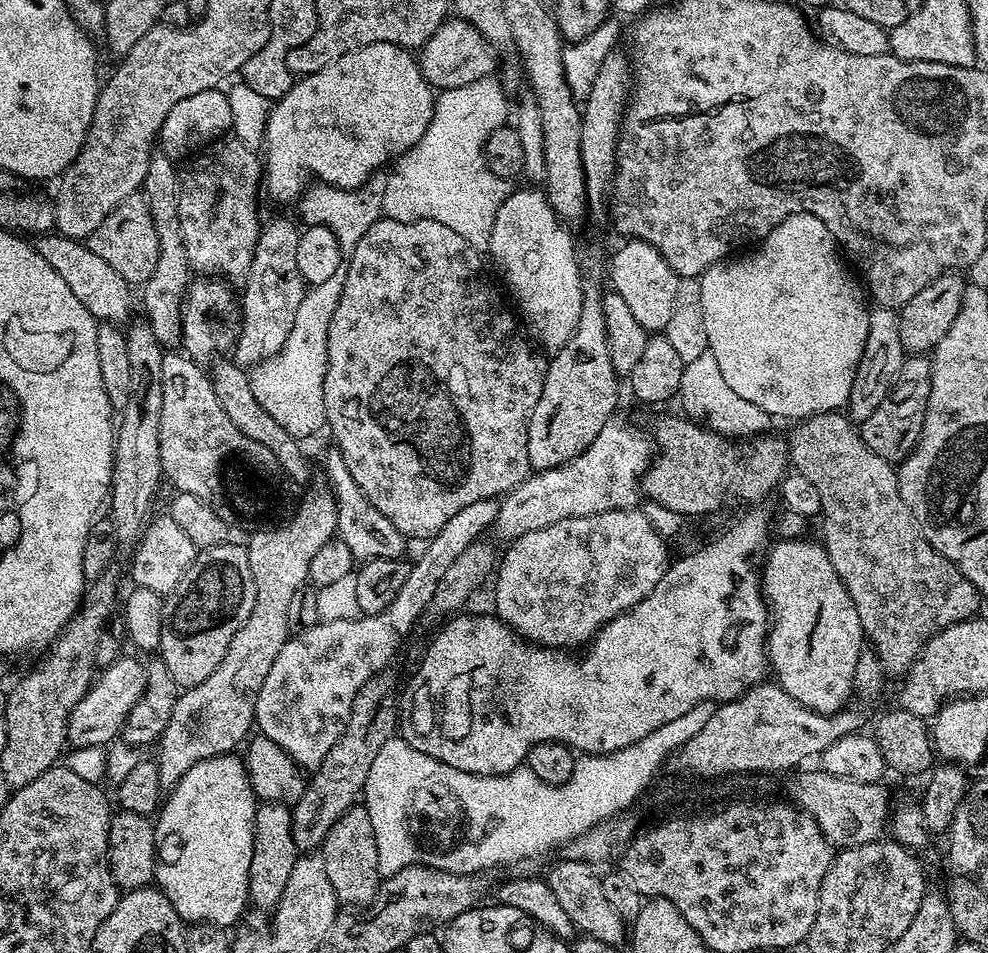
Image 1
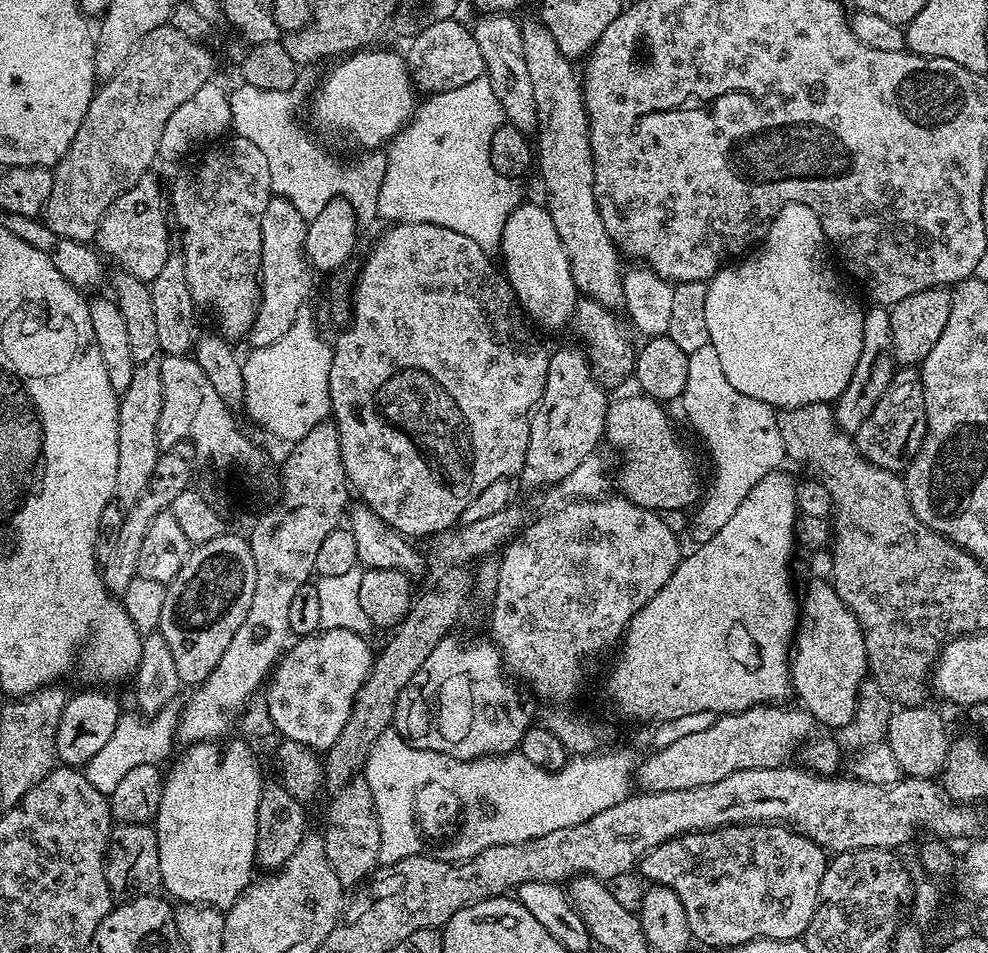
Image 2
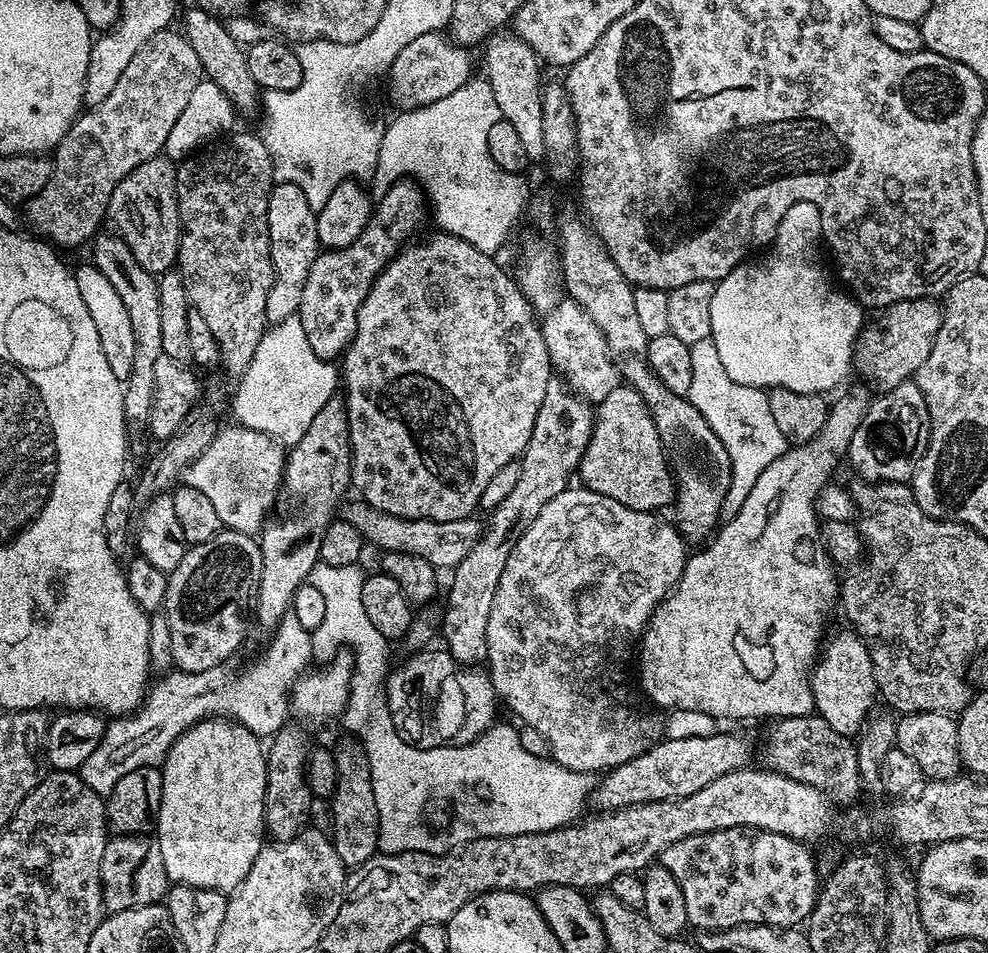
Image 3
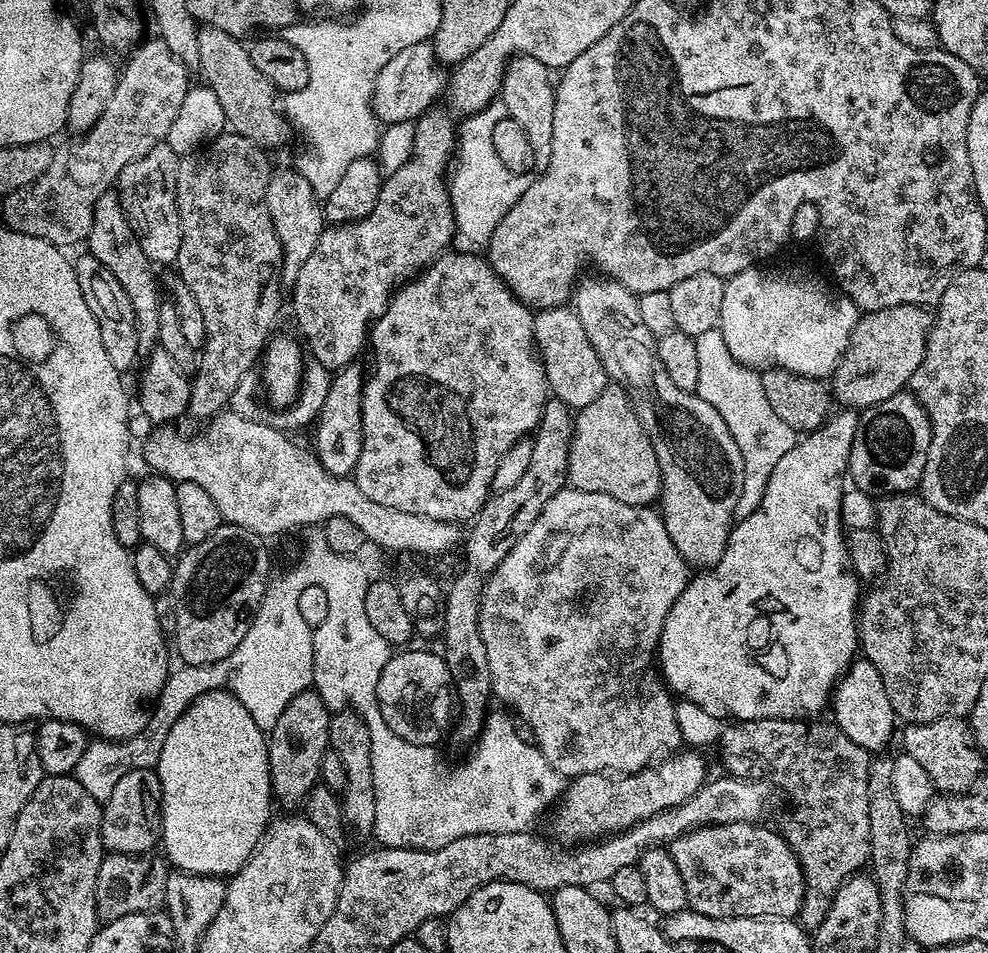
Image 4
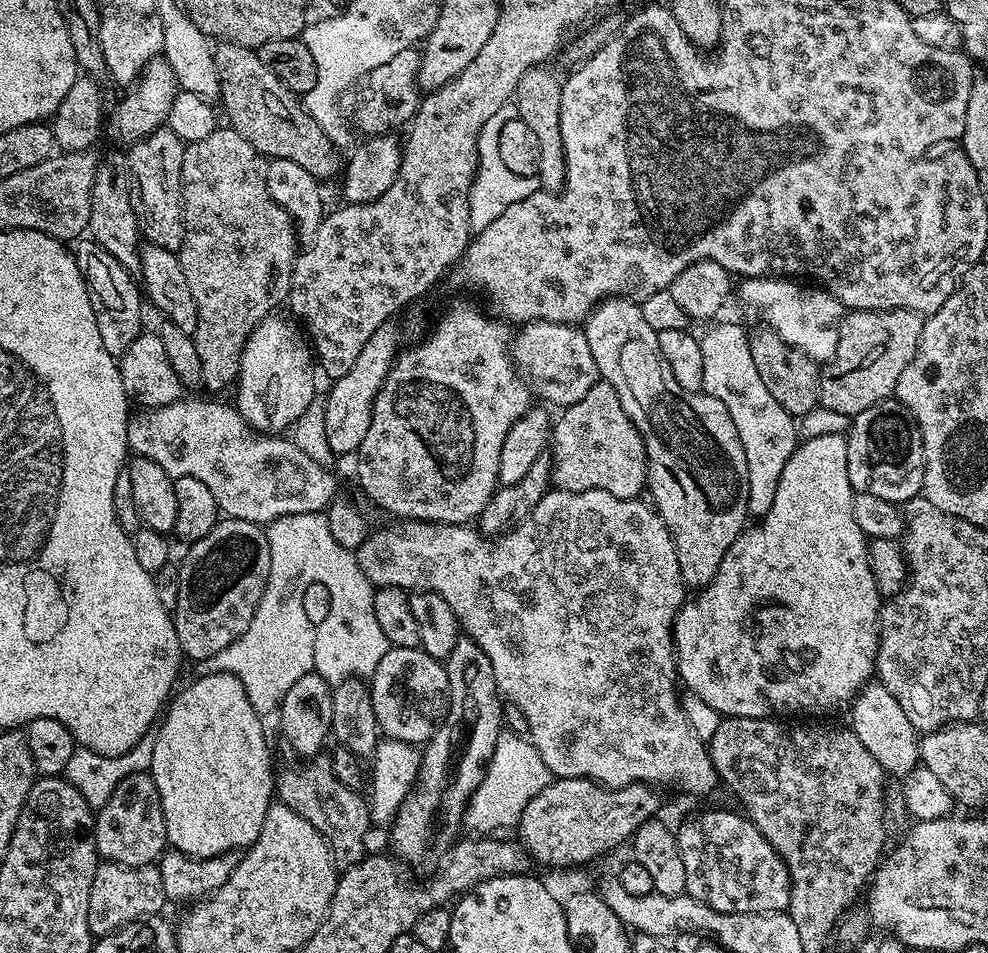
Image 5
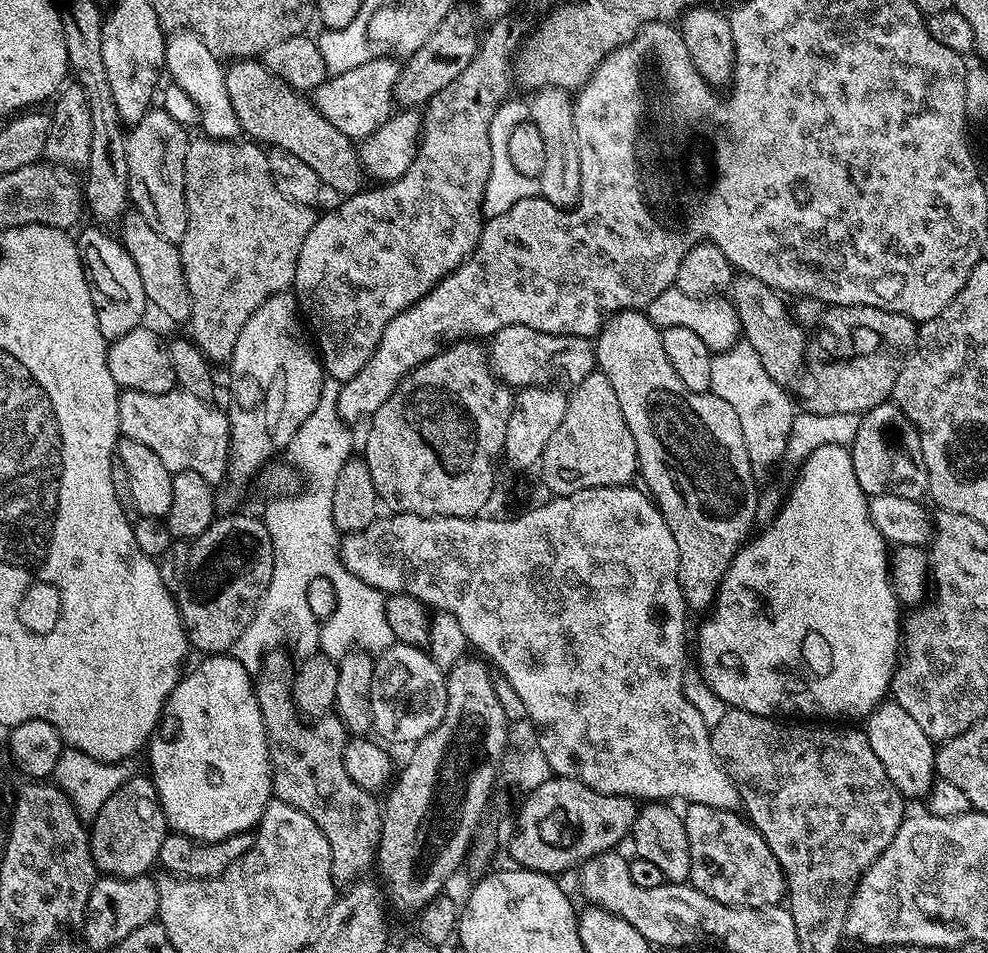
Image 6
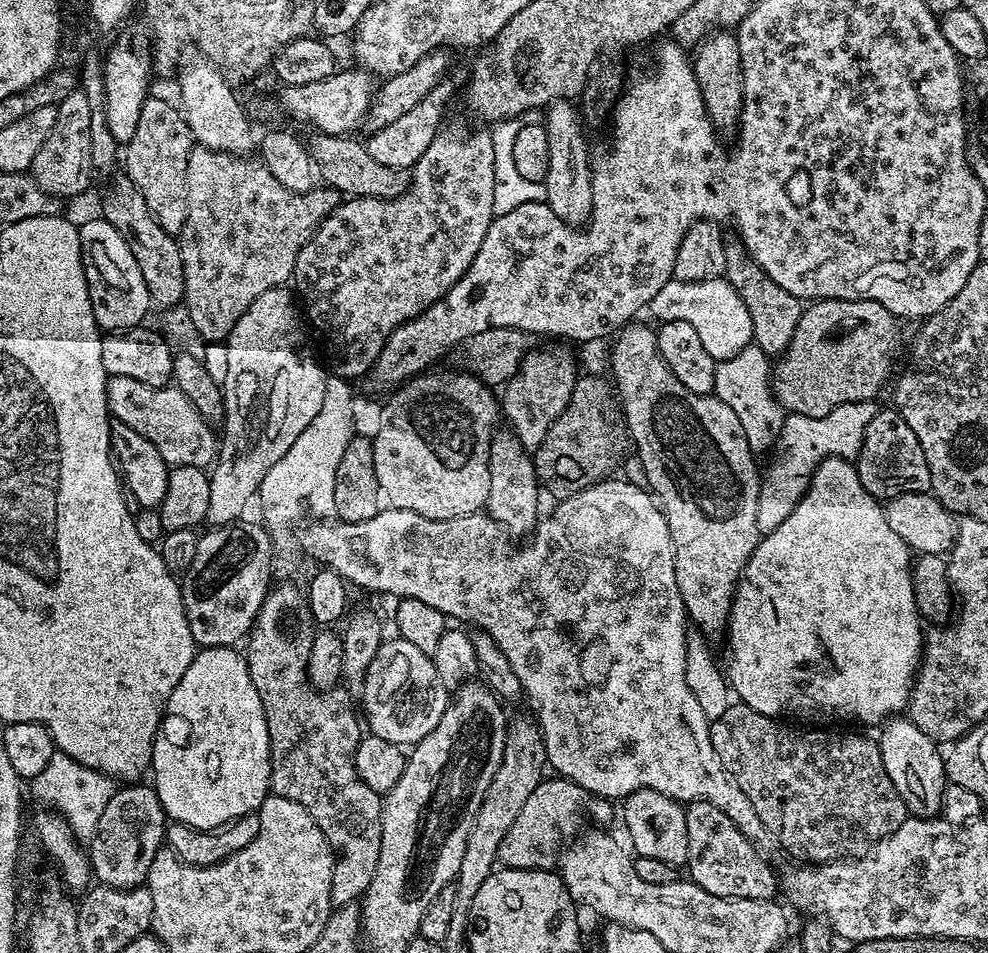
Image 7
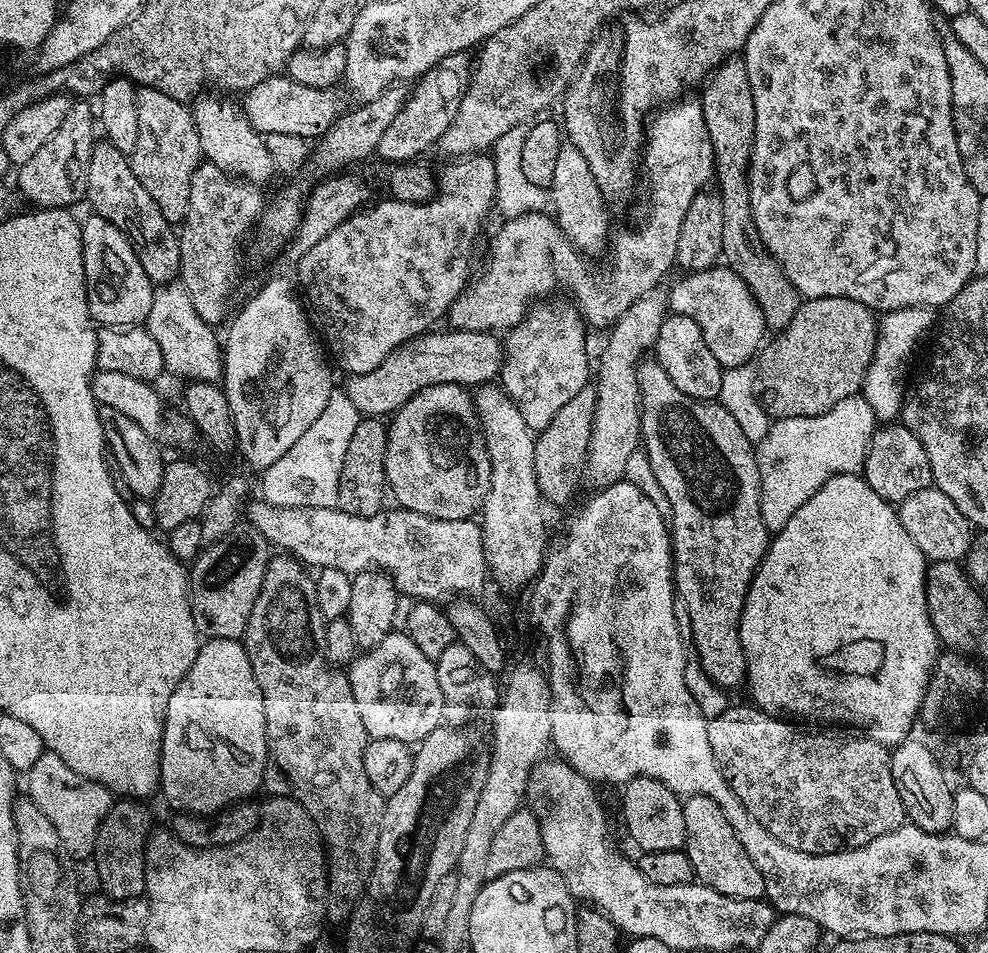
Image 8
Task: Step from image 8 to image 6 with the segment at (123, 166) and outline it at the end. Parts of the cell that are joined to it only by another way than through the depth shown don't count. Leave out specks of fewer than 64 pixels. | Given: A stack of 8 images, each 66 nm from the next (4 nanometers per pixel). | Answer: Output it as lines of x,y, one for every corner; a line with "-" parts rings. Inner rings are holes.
135,210
124,213
124,219
118,225
118,239
130,254
130,258
134,258
134,266
138,266
138,274
142,278
142,290
146,294
149,305
153,309
157,308
168,320
187,321
191,317
192,307
190,306
190,290
186,286
186,274
182,270
179,243
162,238
162,234
158,234
158,230
154,230
154,226
150,226
150,222
146,222
146,218
142,218

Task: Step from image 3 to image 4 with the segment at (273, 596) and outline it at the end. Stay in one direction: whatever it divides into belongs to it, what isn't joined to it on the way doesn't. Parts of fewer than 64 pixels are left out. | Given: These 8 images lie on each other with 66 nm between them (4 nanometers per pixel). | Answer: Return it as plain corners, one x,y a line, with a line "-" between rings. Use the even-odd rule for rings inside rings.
356,362
347,364
332,376
326,402
322,402
320,415
314,421
316,458
326,471
335,476
351,477
356,470
358,454
362,454
362,398
366,372
358,365

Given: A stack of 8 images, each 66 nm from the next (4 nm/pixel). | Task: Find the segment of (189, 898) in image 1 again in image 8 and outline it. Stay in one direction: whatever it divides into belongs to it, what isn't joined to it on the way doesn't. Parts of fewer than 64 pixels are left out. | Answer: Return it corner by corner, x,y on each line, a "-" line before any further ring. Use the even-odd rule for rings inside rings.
230,638
205,639
194,658
194,666
186,670
166,706
160,747
159,791
164,792
177,813
215,814
247,801
256,791
261,791
267,767
268,743
262,690
258,690
258,682
254,682
254,670
250,670
250,658
243,643

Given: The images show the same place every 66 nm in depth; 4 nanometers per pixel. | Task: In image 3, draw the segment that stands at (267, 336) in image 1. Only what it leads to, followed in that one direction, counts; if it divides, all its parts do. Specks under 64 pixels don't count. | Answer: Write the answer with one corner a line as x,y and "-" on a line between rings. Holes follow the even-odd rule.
273,183
266,210
270,234
270,262
274,266
274,282
270,286
270,298
266,300
266,318
269,325
278,324
300,311
306,274
310,274
310,266
321,249
316,213
317,209
312,208
310,202
306,202
306,194
302,194
298,186

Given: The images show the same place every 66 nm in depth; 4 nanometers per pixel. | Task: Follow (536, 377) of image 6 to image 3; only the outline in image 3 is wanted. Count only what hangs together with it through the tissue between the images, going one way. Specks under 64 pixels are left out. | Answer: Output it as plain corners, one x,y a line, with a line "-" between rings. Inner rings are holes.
570,298
561,300
557,308
543,315
540,329
553,369
576,395
589,402
599,402
606,398
606,394
621,387
620,365
612,359
602,330
594,326
594,318
590,318
578,302

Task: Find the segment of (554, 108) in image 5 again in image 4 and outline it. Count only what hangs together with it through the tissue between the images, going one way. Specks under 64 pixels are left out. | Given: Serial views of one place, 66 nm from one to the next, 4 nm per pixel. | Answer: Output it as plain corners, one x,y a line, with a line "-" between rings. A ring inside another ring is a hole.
514,56
508,62
504,72
504,81
500,87
499,99
504,101
507,119
518,122
530,138
537,165
547,164
552,153
552,135
554,134
554,87
553,73
542,63
529,56

